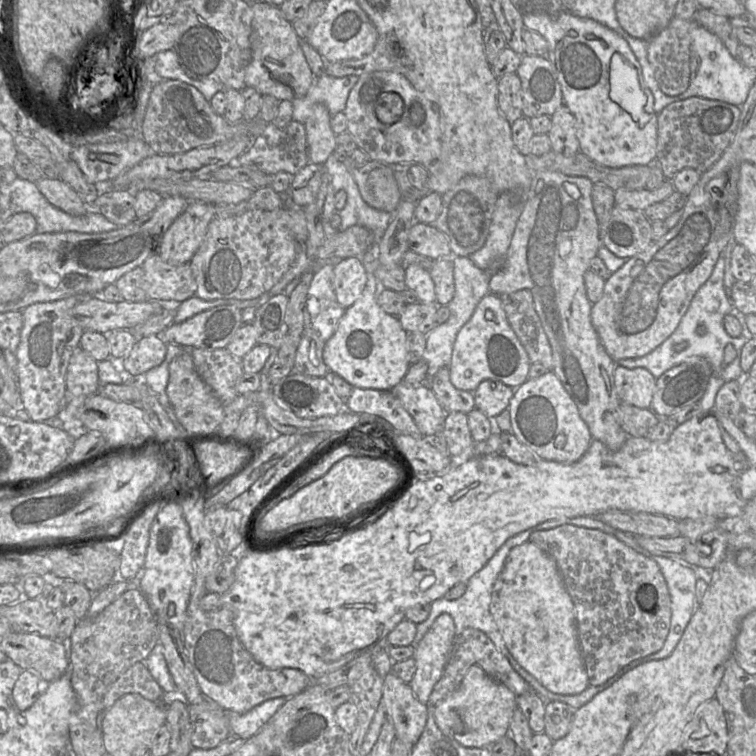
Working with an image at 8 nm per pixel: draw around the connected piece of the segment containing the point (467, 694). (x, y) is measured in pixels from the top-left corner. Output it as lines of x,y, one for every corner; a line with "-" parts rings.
472,665
459,686
435,706
437,726
445,736
467,748
490,748
509,733
509,724
517,708
516,694
502,682
489,676
479,665

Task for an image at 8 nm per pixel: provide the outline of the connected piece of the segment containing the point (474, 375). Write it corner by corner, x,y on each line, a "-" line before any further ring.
488,293
456,335
448,366
450,382
455,388
469,392
486,379
498,380
515,389
528,379
530,365
525,349
509,325
500,297

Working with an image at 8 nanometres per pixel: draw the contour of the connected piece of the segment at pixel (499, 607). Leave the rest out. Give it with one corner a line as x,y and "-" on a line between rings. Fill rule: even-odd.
530,541
511,549
492,592
490,612
516,661
547,690
576,695
589,686
572,598
557,563

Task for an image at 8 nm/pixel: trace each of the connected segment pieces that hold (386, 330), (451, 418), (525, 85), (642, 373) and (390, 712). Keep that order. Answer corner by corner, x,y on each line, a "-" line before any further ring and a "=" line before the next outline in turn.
371,249
362,256
367,272
367,283
360,298
345,310
338,322
334,334
326,342
323,350
323,360
331,374
337,374
352,385
353,388
391,390
403,381
410,366
408,361
406,330
400,324
398,317
386,313
376,301
378,281
374,275
379,264
376,251
=
447,413
443,423
443,435
446,439
453,465
471,457
473,439
468,427
467,414
=
523,55
516,71
522,85
523,116
552,116
563,105
557,71
548,58
=
616,365
613,375
616,394
622,403
638,408
650,408
656,378
646,368
=
392,672
384,678
382,703
384,703
386,711
386,720
390,720
395,728
396,738
404,742
409,748
412,748
425,728
428,706
415,697
409,684
402,681

